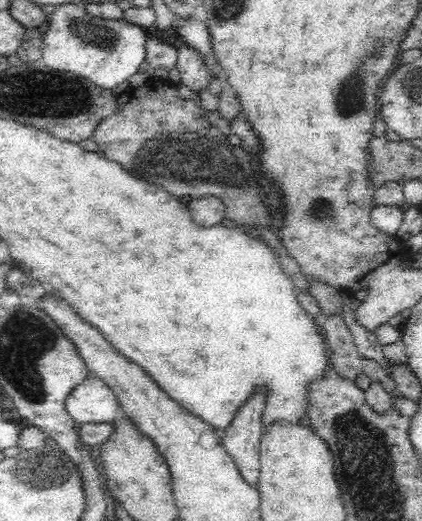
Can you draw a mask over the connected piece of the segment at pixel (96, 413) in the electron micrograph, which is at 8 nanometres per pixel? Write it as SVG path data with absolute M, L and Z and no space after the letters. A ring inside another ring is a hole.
M90 375L68 395L65 407L75 423L81 425L112 423L119 404L111 388L100 378Z

